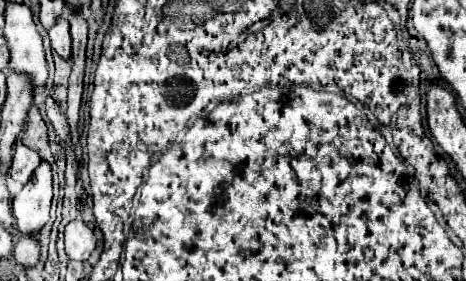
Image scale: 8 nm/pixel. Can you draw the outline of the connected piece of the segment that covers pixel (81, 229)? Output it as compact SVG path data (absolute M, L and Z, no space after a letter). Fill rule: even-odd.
M74 220L66 226L64 240L66 240L66 254L70 260L86 262L92 250L96 248L96 236L82 220Z

